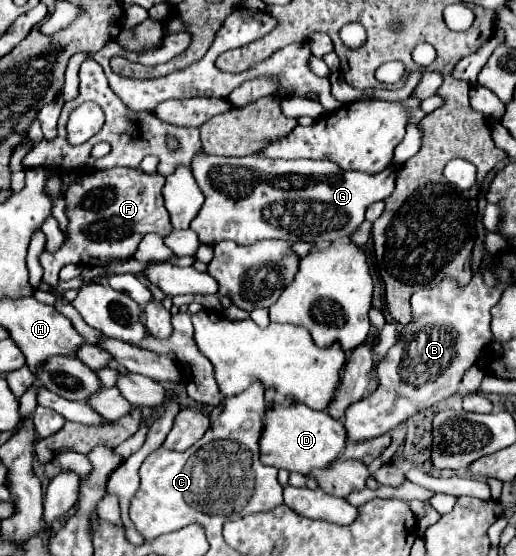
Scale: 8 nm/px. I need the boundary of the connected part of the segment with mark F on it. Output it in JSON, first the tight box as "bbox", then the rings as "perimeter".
{"bbox":[42,167,172,287],"perimeter":[[[112,167],[108,171],[86,173],[74,183],[70,183],[64,191],[66,201],[66,217],[68,231],[62,247],[56,253],[42,251],[42,279],[48,279],[48,284],[56,287],[59,273],[68,263],[82,265],[106,265],[108,261],[120,257],[134,257],[138,243],[144,235],[156,233],[162,239],[172,233],[168,211],[162,201],[164,177],[160,173],[146,175],[140,169],[130,167]]]}

